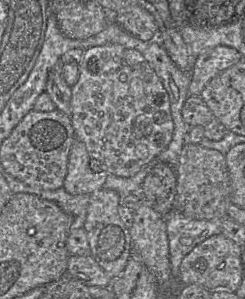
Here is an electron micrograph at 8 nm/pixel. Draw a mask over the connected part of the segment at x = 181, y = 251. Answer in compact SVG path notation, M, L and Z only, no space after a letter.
M171 210L165 217L171 276L179 281L183 258L207 238L222 233L222 220L197 220Z

